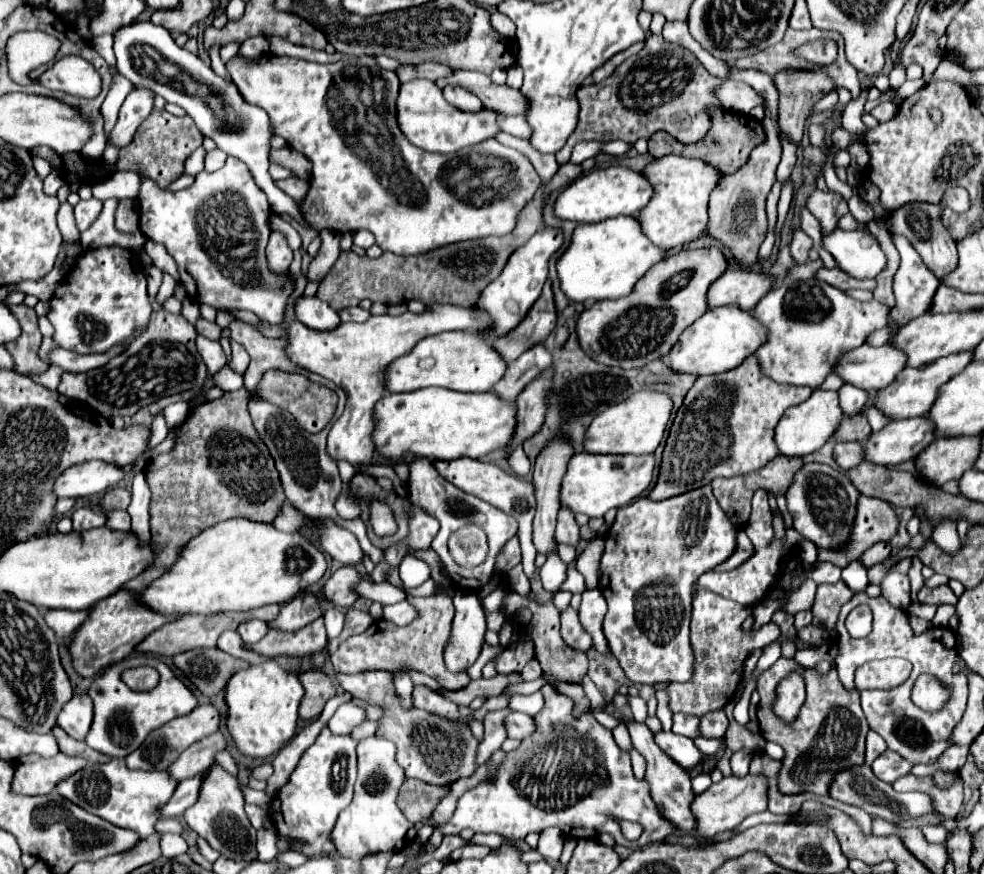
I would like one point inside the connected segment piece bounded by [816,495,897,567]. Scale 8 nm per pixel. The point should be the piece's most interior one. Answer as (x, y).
(875, 521)

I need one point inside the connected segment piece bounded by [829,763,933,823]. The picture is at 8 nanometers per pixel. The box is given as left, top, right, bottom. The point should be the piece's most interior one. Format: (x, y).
(857, 785)

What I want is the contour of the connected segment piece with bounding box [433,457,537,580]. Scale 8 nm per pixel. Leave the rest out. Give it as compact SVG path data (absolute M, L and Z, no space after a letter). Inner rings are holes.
M459 457L459 459L453 459L453 461L441 461L441 459L435 459L433 461L433 467L439 471L441 477L449 479L455 487L467 491L467 493L473 493L477 495L479 499L503 509L505 513L513 515L518 522L517 535L519 538L521 548L521 563L523 564L523 570L526 576L531 580L535 576L535 558L537 550L533 545L533 518L536 511L535 500L535 487L531 481L525 481L523 477L519 475L511 475L511 473L505 473L501 467L493 465L493 463L481 463L477 459L469 459L469 457Z

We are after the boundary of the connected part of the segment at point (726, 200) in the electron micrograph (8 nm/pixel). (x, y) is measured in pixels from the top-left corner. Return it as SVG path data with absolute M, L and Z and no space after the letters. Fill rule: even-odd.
M729 65L729 79L743 81L743 83L751 85L757 93L763 95L765 103L769 103L769 111L767 111L765 121L763 121L767 141L753 149L749 163L745 167L741 167L741 171L723 177L717 191L713 191L711 201L709 201L709 235L719 239L723 245L727 245L743 265L751 265L757 261L759 245L763 243L763 239L767 235L765 199L767 199L767 193L771 191L771 187L775 183L775 171L777 171L777 165L781 161L781 143L777 137L777 99L779 99L779 93L777 93L777 87L773 85L773 79L769 75L757 71L757 69L737 69L737 67Z

